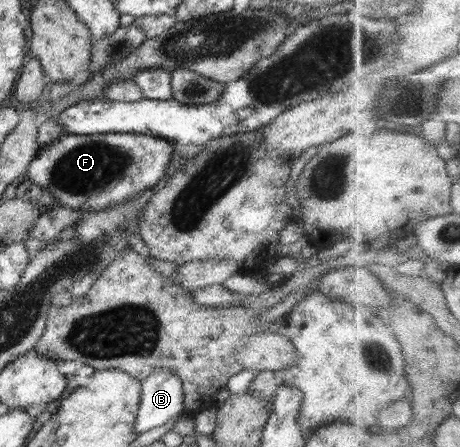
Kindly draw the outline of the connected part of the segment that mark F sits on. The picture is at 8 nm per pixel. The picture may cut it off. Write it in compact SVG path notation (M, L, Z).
M93 134L93 135L61 135L57 141L38 151L28 165L26 174L29 181L47 189L58 204L69 206L69 209L105 211L112 205L123 203L132 197L142 194L147 188L154 186L163 178L175 152L175 145L165 139L142 134Z

